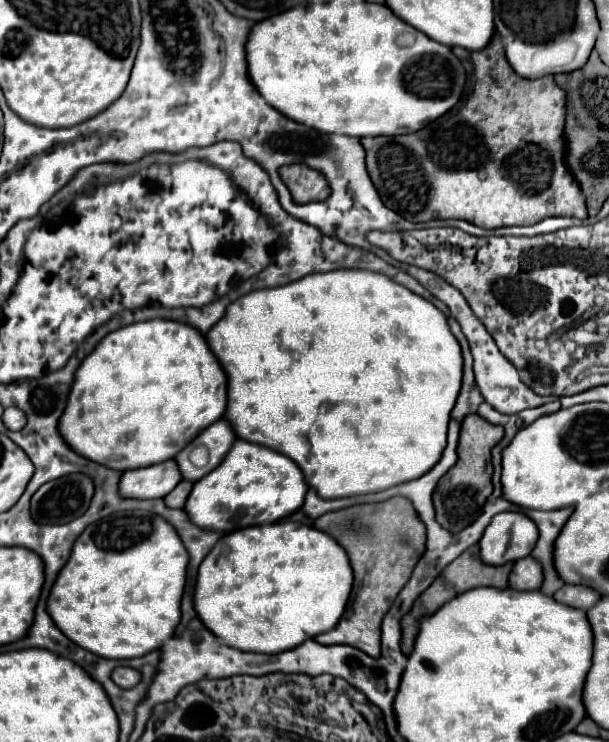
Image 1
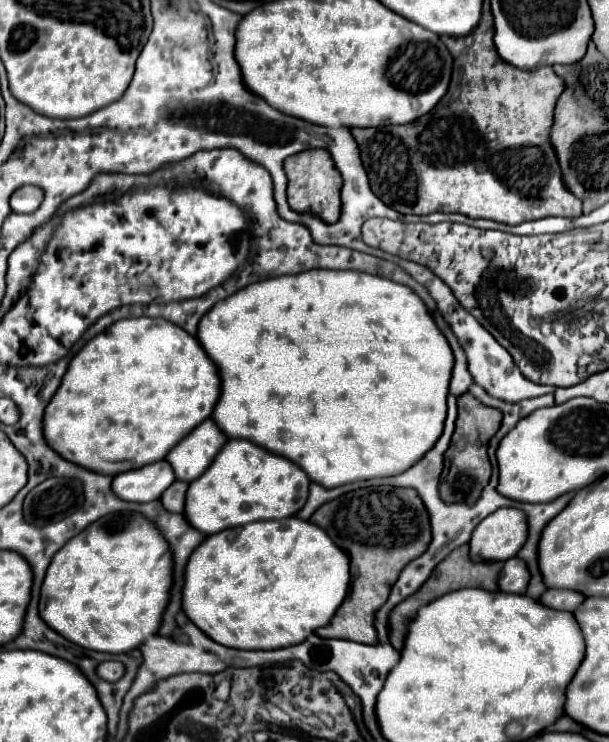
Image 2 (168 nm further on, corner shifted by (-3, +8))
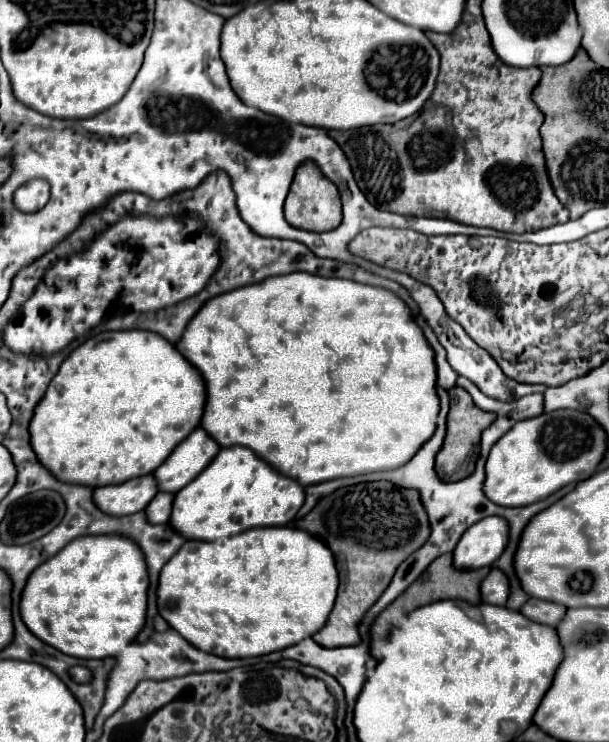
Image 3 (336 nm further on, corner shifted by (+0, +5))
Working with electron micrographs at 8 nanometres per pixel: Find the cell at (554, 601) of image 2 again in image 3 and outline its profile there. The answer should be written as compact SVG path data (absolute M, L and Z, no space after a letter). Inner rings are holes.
M529 599L519 609L519 613L525 615L527 619L531 619L535 623L541 623L541 625L549 625L549 627L557 627L557 623L563 619L565 611L567 609L563 605L549 603L549 601L543 601L543 599Z

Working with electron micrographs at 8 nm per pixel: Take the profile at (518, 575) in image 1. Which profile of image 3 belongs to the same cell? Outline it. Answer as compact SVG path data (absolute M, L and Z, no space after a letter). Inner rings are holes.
M491 569L491 573L481 583L481 601L491 605L505 605L509 597L507 577L499 569Z

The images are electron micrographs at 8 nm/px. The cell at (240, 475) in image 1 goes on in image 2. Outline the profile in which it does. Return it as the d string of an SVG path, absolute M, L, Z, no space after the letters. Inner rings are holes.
M232 438L224 444L210 468L190 482L186 492L186 520L204 534L248 524L252 520L280 520L296 514L308 498L310 480L292 460L276 456L250 440Z

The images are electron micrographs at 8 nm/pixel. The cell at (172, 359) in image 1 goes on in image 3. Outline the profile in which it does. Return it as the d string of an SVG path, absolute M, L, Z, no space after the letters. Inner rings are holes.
M139 329L105 331L93 339L87 339L61 363L57 375L53 377L53 383L49 383L45 391L45 399L37 403L33 411L33 423L29 423L33 453L37 455L37 459L41 459L41 465L49 467L49 471L53 471L53 475L57 475L57 479L61 479L63 483L85 483L87 487L105 487L105 485L125 483L129 479L153 473L169 457L169 453L177 447L177 443L181 443L181 439L185 439L199 425L203 407L205 407L203 377L193 365L189 365L187 359L183 359L183 355L177 353L177 349L169 341L165 341L161 335L155 335L151 331L139 331Z

